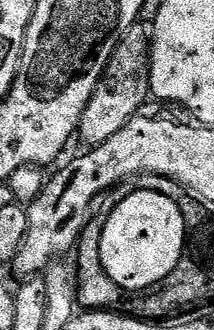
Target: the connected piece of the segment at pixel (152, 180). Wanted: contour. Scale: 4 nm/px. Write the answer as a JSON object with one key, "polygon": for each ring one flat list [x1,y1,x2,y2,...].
{"polygon":[[137,174,136,177,119,182,117,186,113,186,111,190,105,190,103,194,95,198,90,207,88,222,80,232,80,241,78,243,80,259,76,262,76,278,74,277,76,285,74,301,77,307,83,308,85,311,104,312,109,308,119,307,116,305,120,302,122,291,118,284,114,284,114,280,110,280,110,276,102,268,100,241,102,240,106,220,114,212,114,208,118,208,118,204,122,204,122,200,126,200,126,196,130,196,139,190,158,190,162,196,181,204,187,203,187,198,190,198,189,191,185,190,184,187,166,176,158,176,157,174]]}

